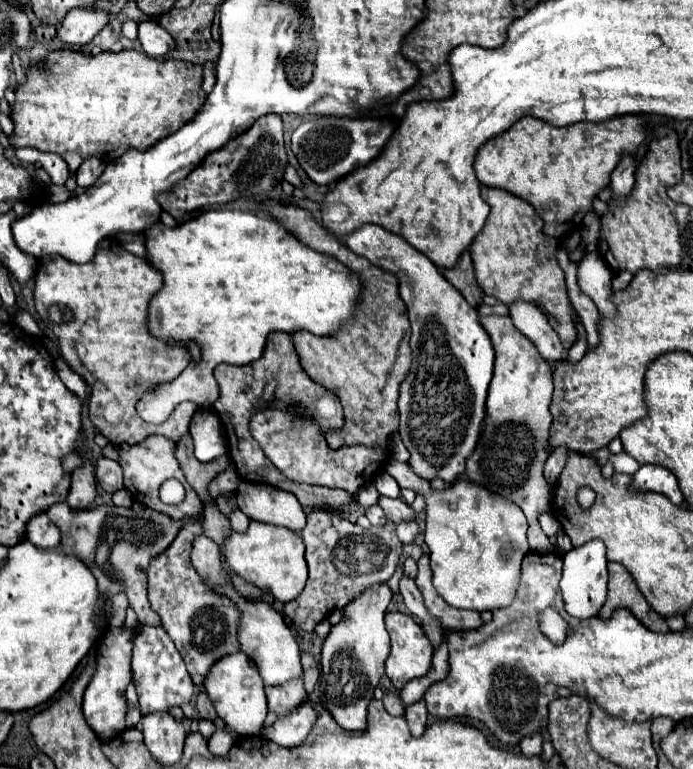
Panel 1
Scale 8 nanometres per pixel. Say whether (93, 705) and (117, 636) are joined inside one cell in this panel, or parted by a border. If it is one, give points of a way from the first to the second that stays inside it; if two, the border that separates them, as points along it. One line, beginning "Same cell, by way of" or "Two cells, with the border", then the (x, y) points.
Same cell, by way of (109, 691)

